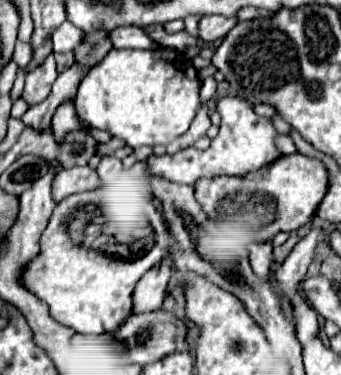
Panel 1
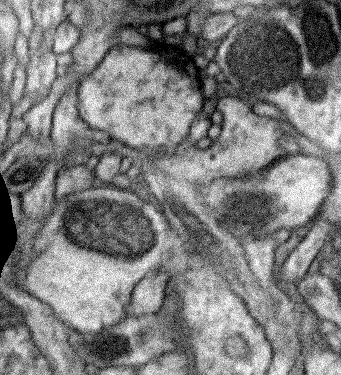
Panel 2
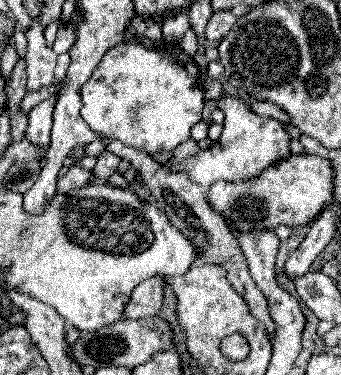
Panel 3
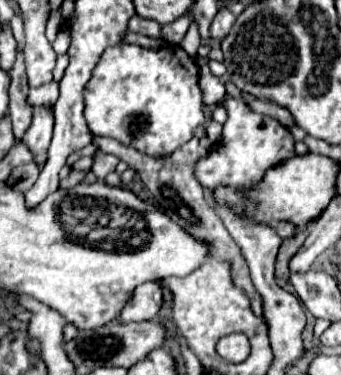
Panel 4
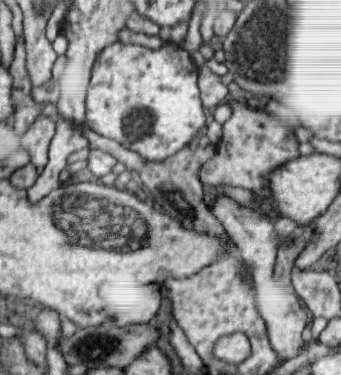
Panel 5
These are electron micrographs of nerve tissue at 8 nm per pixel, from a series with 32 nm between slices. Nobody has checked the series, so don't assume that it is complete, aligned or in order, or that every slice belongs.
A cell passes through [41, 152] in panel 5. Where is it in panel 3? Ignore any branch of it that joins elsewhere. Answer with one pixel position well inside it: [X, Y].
[41, 118]

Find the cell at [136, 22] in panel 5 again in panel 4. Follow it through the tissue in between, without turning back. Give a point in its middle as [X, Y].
[143, 26]

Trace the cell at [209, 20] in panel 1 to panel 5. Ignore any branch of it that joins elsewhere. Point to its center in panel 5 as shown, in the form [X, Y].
[227, 20]

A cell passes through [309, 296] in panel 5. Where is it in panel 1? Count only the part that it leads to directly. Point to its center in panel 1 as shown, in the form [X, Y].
[316, 290]

